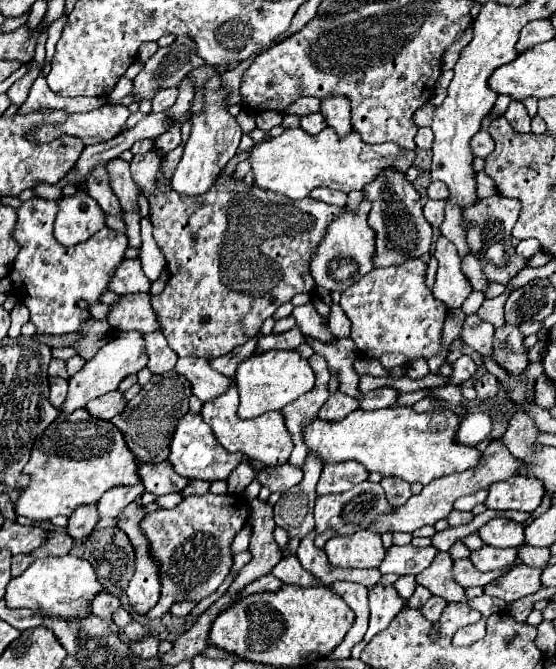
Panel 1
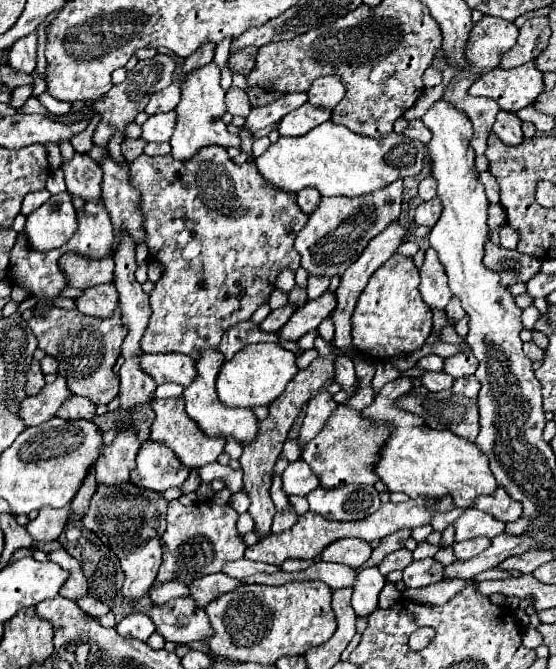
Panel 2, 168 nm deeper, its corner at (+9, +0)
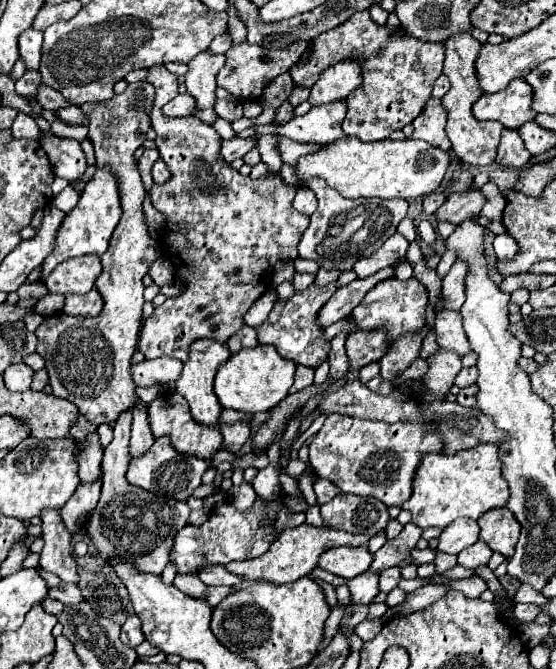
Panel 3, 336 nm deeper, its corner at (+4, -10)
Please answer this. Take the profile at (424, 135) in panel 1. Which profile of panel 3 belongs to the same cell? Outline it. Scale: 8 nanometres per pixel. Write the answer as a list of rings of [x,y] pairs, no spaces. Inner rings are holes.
[[[429,98],[425,110],[413,120],[413,126],[415,126],[413,138],[415,140],[425,140],[435,148],[449,150],[451,142],[445,134],[445,120],[447,120],[447,116],[445,116],[445,110],[441,106],[441,100],[439,98]]]

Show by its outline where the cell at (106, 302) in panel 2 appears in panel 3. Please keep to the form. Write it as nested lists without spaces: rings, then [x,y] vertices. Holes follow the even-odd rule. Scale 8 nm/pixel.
[[[91,290],[83,296],[71,294],[65,298],[65,306],[63,312],[69,316],[83,316],[83,318],[91,318],[97,316],[103,310],[103,298],[99,296],[97,290]]]

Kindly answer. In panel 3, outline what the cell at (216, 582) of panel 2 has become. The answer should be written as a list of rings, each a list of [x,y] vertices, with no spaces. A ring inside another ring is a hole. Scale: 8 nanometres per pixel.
[[[177,576],[173,582],[181,592],[185,592],[191,598],[199,598],[205,600],[205,592],[207,592],[207,584],[203,584],[197,576]]]

